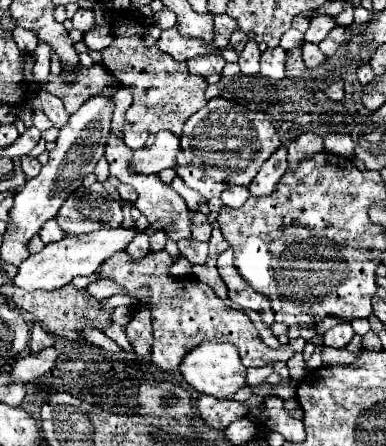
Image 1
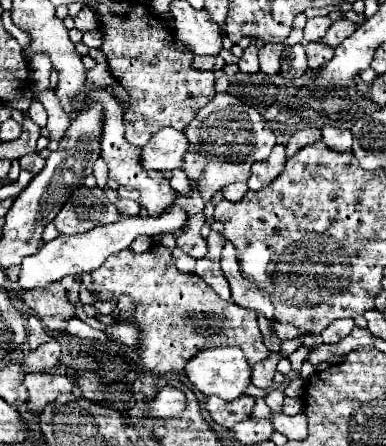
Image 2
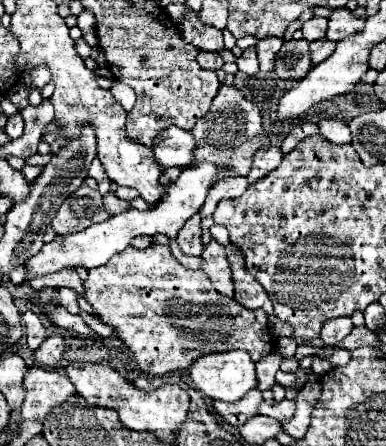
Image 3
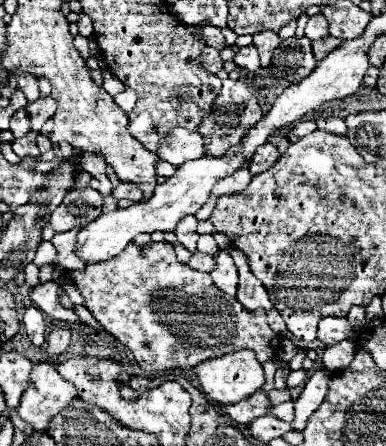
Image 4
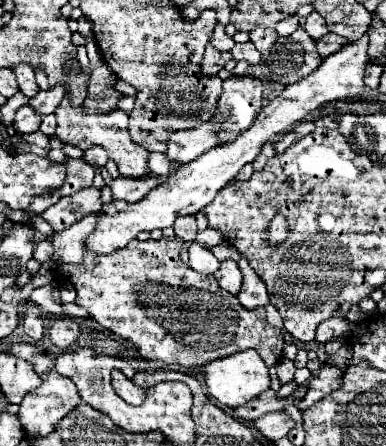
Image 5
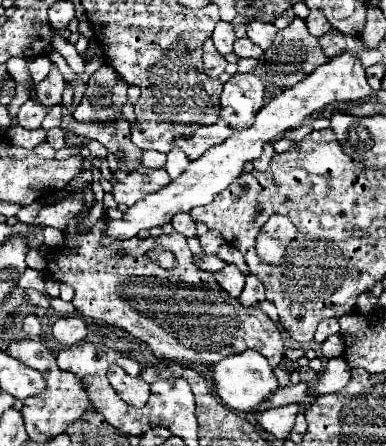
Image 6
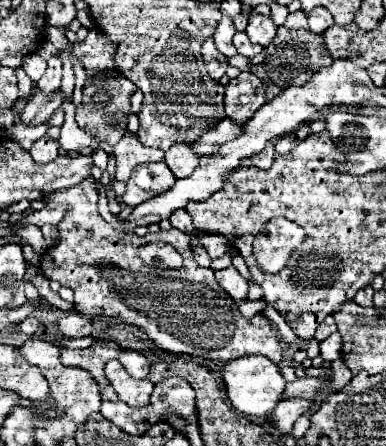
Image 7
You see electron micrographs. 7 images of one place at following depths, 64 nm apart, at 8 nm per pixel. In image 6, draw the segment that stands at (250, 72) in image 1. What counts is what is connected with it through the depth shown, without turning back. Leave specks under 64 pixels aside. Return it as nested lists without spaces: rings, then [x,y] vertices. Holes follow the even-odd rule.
[[[240,38],[234,42],[234,54],[240,56],[240,58],[254,58],[254,60],[260,60],[262,58],[262,50],[256,48],[256,44],[252,44],[248,38]]]

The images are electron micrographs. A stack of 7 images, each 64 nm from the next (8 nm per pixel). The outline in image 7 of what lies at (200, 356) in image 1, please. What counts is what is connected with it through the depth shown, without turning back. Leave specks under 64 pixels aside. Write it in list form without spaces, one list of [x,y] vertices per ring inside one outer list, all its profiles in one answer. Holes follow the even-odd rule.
[[[252,354],[252,356],[240,356],[236,360],[230,360],[222,366],[222,382],[226,388],[228,402],[246,416],[270,416],[274,406],[280,402],[280,396],[284,392],[284,378],[276,364],[272,364],[266,356]]]

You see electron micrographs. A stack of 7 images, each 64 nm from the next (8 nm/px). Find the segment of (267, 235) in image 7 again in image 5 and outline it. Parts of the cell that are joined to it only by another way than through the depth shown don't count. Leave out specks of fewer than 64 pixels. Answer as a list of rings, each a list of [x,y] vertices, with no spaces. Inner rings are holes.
[[[276,216],[276,218],[272,220],[272,224],[270,224],[270,228],[266,230],[266,234],[268,234],[270,244],[280,244],[280,242],[284,242],[286,236],[288,236],[286,220],[284,220],[282,216]]]

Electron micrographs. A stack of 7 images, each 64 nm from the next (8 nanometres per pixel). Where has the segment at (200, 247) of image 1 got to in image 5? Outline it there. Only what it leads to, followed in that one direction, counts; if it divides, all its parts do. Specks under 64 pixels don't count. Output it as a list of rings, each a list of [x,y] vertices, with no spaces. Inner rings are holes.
[[[180,216],[174,222],[174,232],[182,242],[194,242],[196,240],[196,220],[194,216]]]

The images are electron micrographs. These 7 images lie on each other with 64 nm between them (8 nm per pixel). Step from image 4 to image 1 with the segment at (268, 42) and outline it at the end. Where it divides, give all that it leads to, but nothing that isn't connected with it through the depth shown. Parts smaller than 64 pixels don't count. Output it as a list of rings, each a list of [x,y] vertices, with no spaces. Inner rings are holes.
[[[280,46],[268,48],[260,58],[262,76],[272,78],[272,80],[282,80],[284,78],[284,62],[286,62],[286,52]]]

